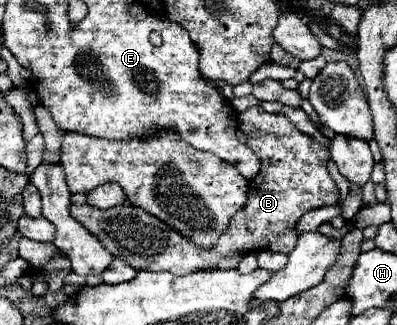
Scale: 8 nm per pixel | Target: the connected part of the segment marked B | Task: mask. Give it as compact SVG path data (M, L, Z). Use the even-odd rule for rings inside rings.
M261 106L241 112L239 128L247 136L247 146L259 156L261 170L253 180L249 180L245 206L231 218L227 230L219 236L215 246L199 248L173 226L131 204L123 204L117 210L97 210L87 204L71 204L71 216L75 216L75 220L81 222L91 234L95 234L113 256L123 258L137 270L189 274L203 268L235 268L249 252L273 250L289 254L297 240L297 220L307 210L337 204L339 190L327 170L329 148L317 142L313 136L291 128L291 122L285 114L271 114Z

